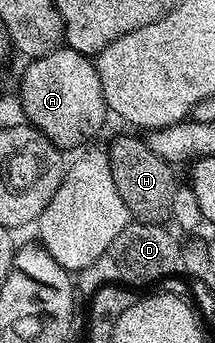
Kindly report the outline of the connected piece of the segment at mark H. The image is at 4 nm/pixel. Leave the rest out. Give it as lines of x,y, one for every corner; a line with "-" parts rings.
131,135
135,136
117,137
107,152
107,157
111,163
113,182
125,202
128,213
136,221
145,224
158,224
166,221
171,214
177,187
176,169
167,164
165,158
153,154
142,135

